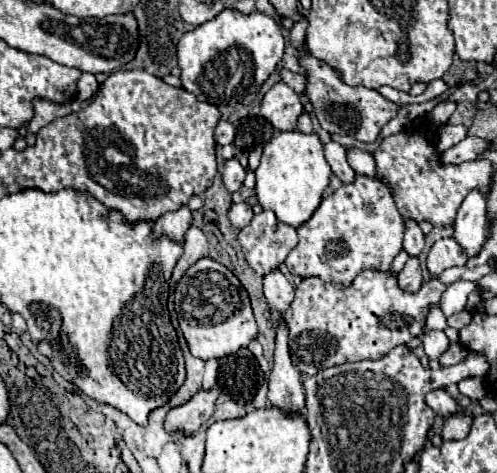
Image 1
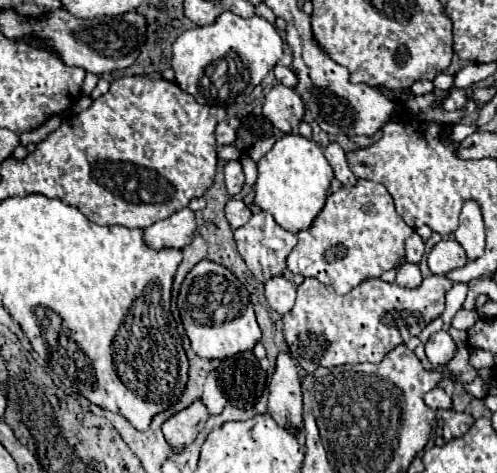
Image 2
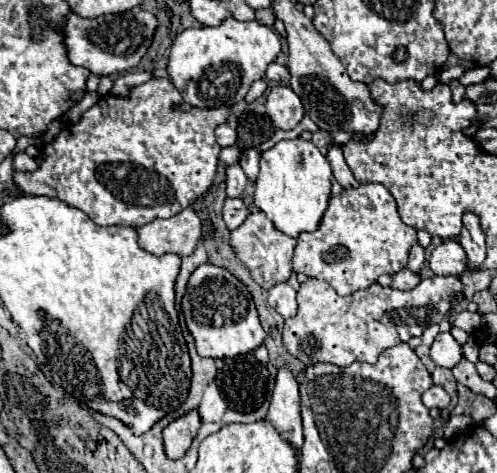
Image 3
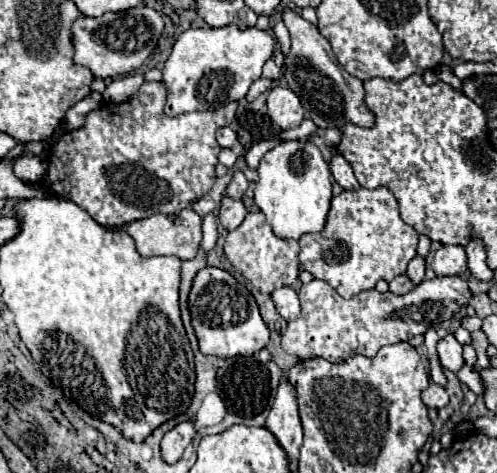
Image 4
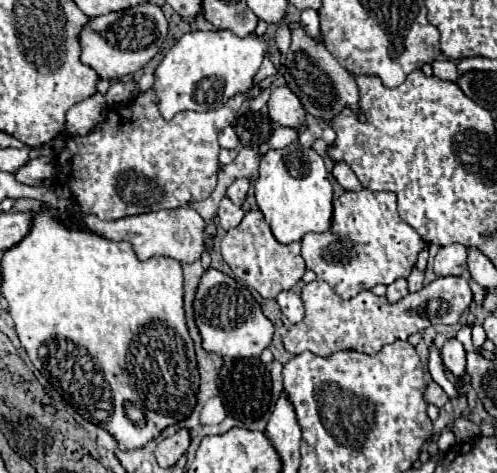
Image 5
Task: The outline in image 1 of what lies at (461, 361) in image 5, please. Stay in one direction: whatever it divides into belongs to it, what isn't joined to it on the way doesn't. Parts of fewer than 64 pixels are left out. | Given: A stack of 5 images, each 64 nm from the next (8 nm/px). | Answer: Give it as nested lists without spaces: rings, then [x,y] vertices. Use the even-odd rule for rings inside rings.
[[[436,330],[436,332],[426,332],[426,334],[422,336],[422,344],[424,344],[426,356],[428,356],[430,360],[438,360],[440,354],[444,354],[444,352],[448,350],[450,340],[446,338],[444,332],[438,332],[438,330]]]

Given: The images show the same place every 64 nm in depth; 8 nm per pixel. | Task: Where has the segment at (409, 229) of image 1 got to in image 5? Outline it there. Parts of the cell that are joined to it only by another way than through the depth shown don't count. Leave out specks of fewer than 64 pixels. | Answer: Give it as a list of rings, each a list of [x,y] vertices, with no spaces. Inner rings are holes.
[[[414,268],[412,274],[408,276],[408,292],[422,290],[422,282],[424,282],[424,274],[418,268]]]

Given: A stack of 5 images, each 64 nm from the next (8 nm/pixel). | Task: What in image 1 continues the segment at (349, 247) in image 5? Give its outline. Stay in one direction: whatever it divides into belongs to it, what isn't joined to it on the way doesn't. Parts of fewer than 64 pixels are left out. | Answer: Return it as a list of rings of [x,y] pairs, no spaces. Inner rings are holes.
[[[356,176],[356,180],[352,184],[344,184],[334,194],[326,196],[322,200],[322,204],[318,206],[318,210],[314,212],[314,216],[298,228],[300,242],[288,254],[286,266],[296,276],[302,276],[302,278],[318,276],[318,278],[334,284],[336,288],[346,288],[364,270],[382,270],[382,272],[390,270],[392,260],[402,250],[404,230],[406,230],[404,218],[396,210],[390,190],[380,180],[374,180],[368,176]]]

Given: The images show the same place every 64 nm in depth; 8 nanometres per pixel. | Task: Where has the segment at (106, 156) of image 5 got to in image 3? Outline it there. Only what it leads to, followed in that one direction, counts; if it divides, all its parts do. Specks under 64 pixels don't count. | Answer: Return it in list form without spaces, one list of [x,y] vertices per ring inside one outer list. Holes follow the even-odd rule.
[[[152,78],[134,88],[126,98],[102,96],[96,106],[82,114],[78,124],[62,128],[58,138],[44,146],[38,154],[38,170],[30,174],[14,174],[20,192],[60,198],[62,202],[86,212],[98,226],[142,226],[154,218],[170,218],[188,208],[194,200],[208,192],[214,182],[220,146],[214,138],[216,126],[224,124],[230,108],[194,108],[180,112],[174,106],[182,96],[172,88],[168,78]]]

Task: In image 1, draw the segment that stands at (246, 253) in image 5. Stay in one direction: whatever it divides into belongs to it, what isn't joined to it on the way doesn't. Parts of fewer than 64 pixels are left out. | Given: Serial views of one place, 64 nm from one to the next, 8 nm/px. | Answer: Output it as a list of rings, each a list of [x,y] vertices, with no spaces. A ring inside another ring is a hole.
[[[264,210],[264,212],[256,214],[252,218],[252,222],[238,232],[238,242],[242,246],[244,258],[250,264],[250,268],[258,276],[266,276],[270,270],[276,270],[286,260],[288,252],[298,244],[298,236],[296,236],[296,230],[292,226],[276,220],[272,210]]]

